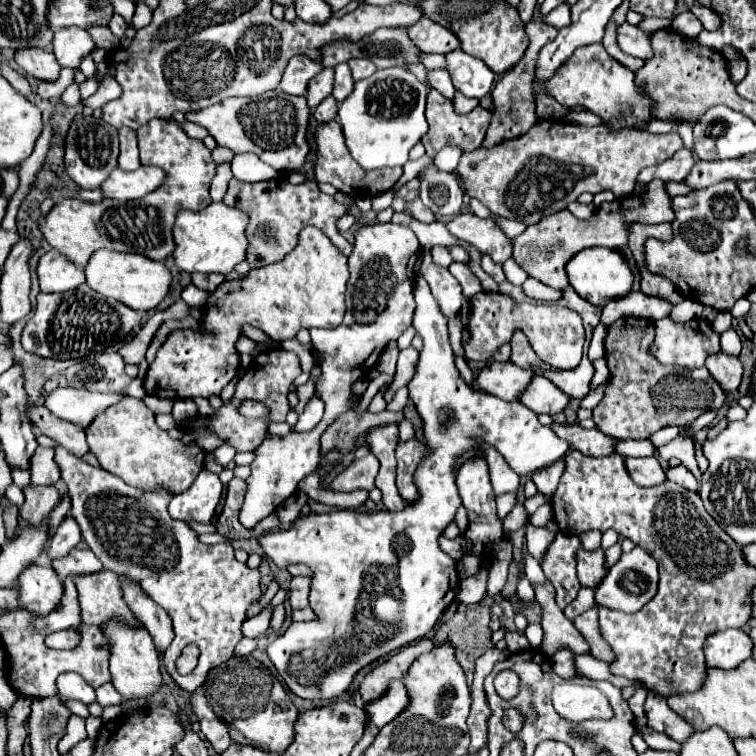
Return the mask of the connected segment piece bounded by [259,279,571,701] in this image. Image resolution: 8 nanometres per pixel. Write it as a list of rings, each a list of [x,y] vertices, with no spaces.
[[[415,279],[413,295],[417,303],[413,325],[417,333],[423,337],[425,345],[415,369],[415,377],[407,387],[409,387],[409,397],[415,403],[425,423],[425,437],[431,449],[431,455],[427,455],[425,463],[421,463],[419,469],[415,471],[415,481],[421,497],[415,503],[409,503],[409,507],[403,509],[401,513],[389,513],[389,511],[361,513],[361,511],[341,509],[325,515],[299,517],[297,521],[293,521],[289,529],[267,533],[259,541],[265,555],[277,567],[285,569],[287,565],[303,563],[313,571],[309,607],[313,609],[317,619],[295,623],[293,625],[295,635],[289,635],[289,629],[287,629],[281,637],[277,637],[267,647],[267,655],[275,663],[279,675],[283,677],[287,687],[301,699],[333,701],[341,697],[349,689],[353,677],[363,667],[431,633],[439,617],[443,615],[443,611],[457,599],[457,591],[459,591],[459,575],[455,567],[457,563],[439,549],[437,539],[445,531],[445,527],[453,521],[455,511],[459,509],[459,493],[455,485],[453,463],[467,449],[475,449],[475,455],[483,455],[481,449],[477,447],[475,437],[481,437],[487,443],[491,443],[495,449],[499,449],[499,453],[505,457],[509,467],[519,475],[529,475],[543,467],[553,465],[571,447],[567,441],[559,439],[549,427],[543,427],[537,421],[537,415],[523,403],[501,401],[499,397],[475,391],[469,385],[465,385],[453,361],[453,351],[449,345],[449,331],[447,331],[447,317],[441,313],[439,303],[431,295],[431,289],[425,279]]]

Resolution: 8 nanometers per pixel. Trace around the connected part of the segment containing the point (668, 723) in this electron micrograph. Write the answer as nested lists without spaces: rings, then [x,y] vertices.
[[[655,693],[647,695],[645,715],[649,719],[651,729],[657,729],[659,733],[669,735],[677,743],[687,741],[695,731],[683,717],[677,717],[677,713],[673,713],[669,709],[669,705],[667,705],[667,701],[663,697],[657,697]]]

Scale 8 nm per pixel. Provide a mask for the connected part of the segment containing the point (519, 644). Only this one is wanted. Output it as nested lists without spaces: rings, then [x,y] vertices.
[[[507,630],[505,634],[507,649],[513,654],[530,648],[529,642],[523,633]]]

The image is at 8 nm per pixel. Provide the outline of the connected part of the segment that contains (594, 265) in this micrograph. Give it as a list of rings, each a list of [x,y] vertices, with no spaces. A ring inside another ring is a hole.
[[[589,247],[579,251],[569,263],[567,263],[567,275],[571,287],[589,303],[603,309],[609,301],[625,297],[633,287],[633,271],[629,269],[625,257],[619,251],[605,249],[605,247]]]

